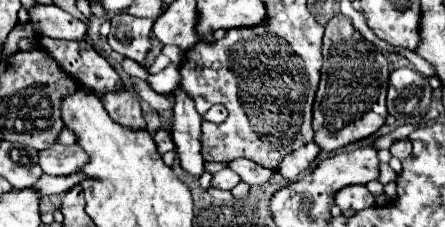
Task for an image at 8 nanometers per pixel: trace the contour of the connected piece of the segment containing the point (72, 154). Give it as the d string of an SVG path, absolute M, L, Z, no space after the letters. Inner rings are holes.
M53 144L39 152L39 166L43 174L49 174L49 176L73 174L81 168L81 164L85 164L85 160L89 158L77 146Z

